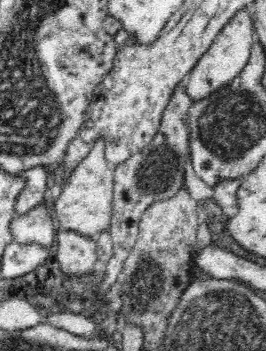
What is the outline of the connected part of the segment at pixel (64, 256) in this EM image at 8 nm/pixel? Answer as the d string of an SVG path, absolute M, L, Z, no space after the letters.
M60 229L55 239L55 259L64 273L83 276L98 268L96 238L77 231Z

